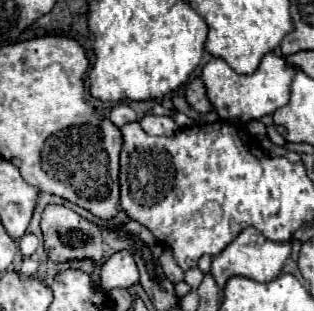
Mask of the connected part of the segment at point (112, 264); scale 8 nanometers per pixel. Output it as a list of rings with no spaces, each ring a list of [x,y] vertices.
[[[126,250],[112,254],[108,262],[102,266],[100,278],[102,278],[104,290],[134,286],[138,282],[138,268],[134,264],[132,254]]]

